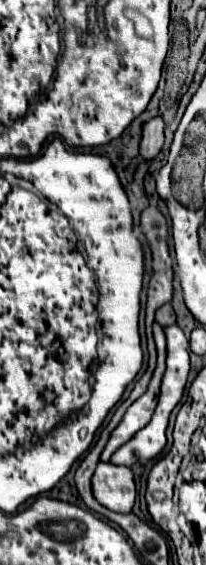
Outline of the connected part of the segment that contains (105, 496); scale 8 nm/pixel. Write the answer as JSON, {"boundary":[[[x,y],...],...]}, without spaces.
{"boundary":[[[99,462],[91,478],[95,500],[113,512],[131,512],[135,504],[133,472],[127,466]]]}

